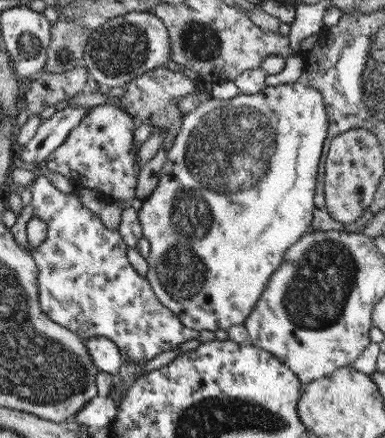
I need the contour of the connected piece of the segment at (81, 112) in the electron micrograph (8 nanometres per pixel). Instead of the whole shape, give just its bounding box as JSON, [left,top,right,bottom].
[16,106,90,165]

